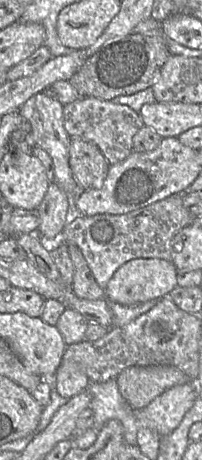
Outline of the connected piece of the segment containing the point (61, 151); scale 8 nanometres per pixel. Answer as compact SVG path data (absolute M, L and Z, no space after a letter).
M39 92L29 98L18 111L30 123L37 147L41 147L51 156L55 182L69 196L74 204L74 199L83 191L80 190L76 183L69 165L71 137L64 126L63 108L64 106L59 101L48 97L43 92Z

